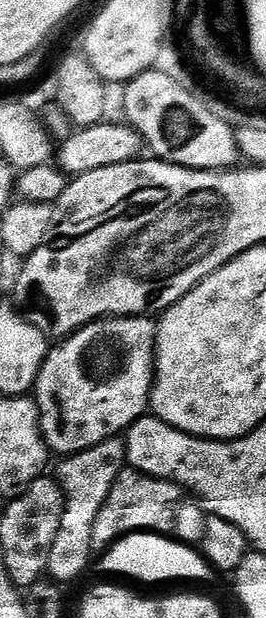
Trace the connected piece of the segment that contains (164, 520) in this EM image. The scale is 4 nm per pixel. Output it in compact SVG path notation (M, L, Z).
M124 469L113 482L111 496L107 496L95 521L95 534L118 532L171 532L175 529L175 517L179 511L181 488L175 482L140 474L138 470Z

